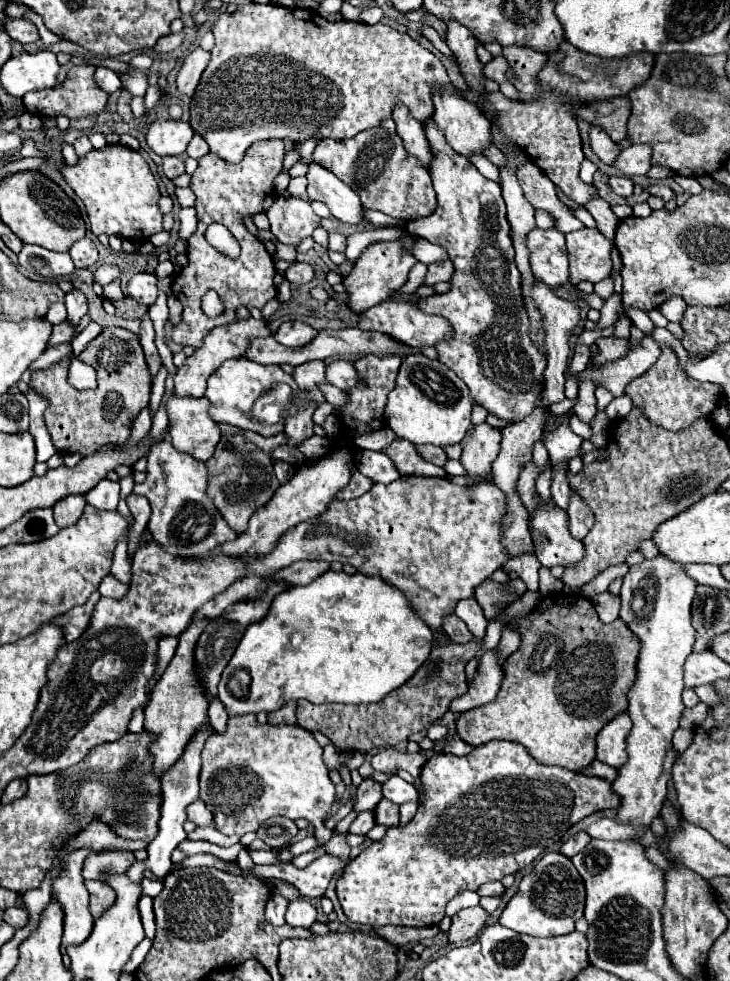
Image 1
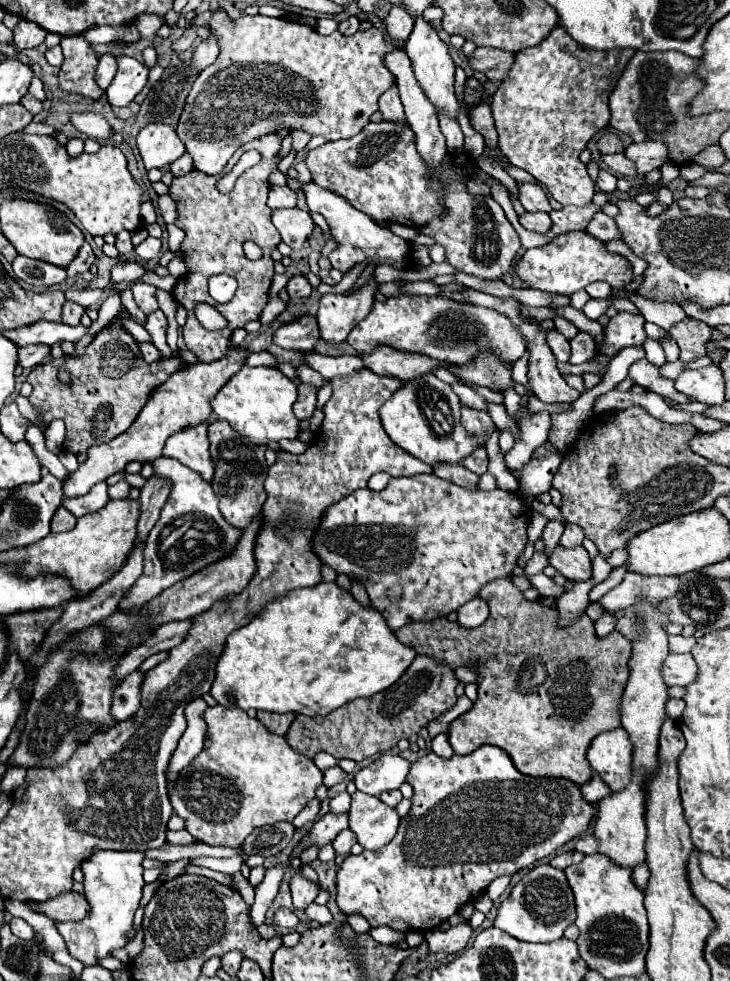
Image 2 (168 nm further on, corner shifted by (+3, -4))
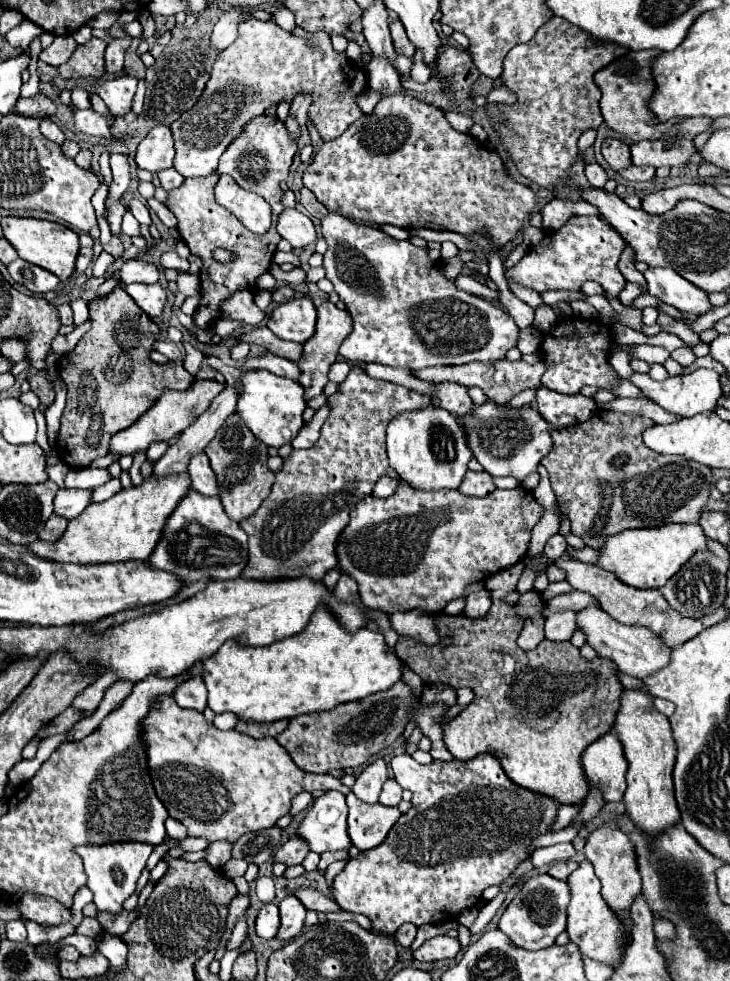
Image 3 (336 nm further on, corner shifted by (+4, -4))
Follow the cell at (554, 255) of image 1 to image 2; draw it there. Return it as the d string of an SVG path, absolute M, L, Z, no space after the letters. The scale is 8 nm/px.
M525 213L523 217L519 217L519 223L533 233L539 235L547 235L551 231L551 219L547 213Z

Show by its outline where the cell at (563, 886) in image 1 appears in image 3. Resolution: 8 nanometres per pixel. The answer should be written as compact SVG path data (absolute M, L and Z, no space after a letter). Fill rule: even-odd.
M538 875L524 883L514 901L506 907L500 917L498 929L504 931L522 949L544 949L554 943L554 939L566 929L566 903L568 903L568 883L554 879L550 875ZM526 899L526 901L524 901ZM532 899L532 905L530 901Z

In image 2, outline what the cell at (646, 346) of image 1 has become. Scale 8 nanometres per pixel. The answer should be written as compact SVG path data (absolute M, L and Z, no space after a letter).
M639 359L635 361L631 367L629 367L629 377L633 379L635 385L641 385L649 391L655 391L663 397L671 397L675 399L677 403L692 403L693 400L684 394L675 391L673 387L673 379L669 377L663 377L661 375L661 367L653 365L651 361L647 359Z

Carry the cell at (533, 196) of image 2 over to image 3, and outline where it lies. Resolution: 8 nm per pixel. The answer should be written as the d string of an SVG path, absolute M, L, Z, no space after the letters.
M404 89L390 97L396 99L380 101L372 115L362 115L362 119L356 119L344 135L326 141L318 149L314 161L302 175L304 187L310 189L328 211L336 211L354 223L388 223L404 229L426 227L460 235L488 233L488 239L498 247L504 247L514 239L526 215L536 207L534 191L504 175L500 155L486 149L472 135L456 131L442 109L416 99Z

